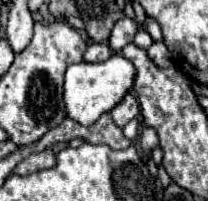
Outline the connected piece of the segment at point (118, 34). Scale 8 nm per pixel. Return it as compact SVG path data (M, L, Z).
M122 17L122 19L114 25L114 29L112 29L112 35L110 35L110 41L108 41L110 47L112 47L114 51L122 51L122 47L128 45L128 43L134 39L136 31L138 31L136 21L130 19L130 17Z

